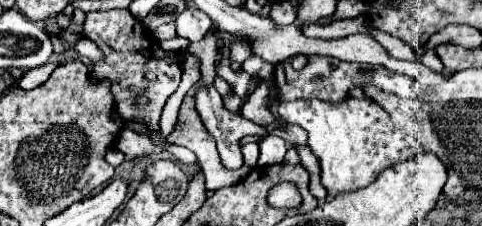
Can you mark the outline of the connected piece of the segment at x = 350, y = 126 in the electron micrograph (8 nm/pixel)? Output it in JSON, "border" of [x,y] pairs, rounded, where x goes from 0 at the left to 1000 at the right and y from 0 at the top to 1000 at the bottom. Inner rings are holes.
{"border":[[[718,425],[697,460],[660,434],[622,434],[606,451],[568,442],[564,504],[573,531],[618,549],[639,584],[639,655],[664,717],[664,796],[680,841],[676,885],[689,885],[689,867],[701,850],[755,832],[797,743],[863,690],[863,664],[846,628],[846,602],[826,558],[817,558],[809,504],[768,434],[743,442]]]}

